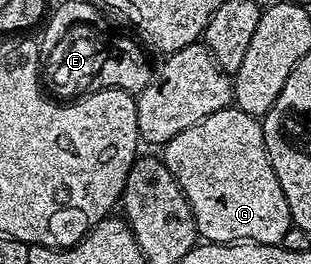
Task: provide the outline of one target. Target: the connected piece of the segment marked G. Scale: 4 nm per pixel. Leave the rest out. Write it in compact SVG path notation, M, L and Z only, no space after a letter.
M238 108L213 112L165 144L161 157L179 181L195 217L200 239L208 243L277 246L292 226L289 204L265 148L263 124Z

